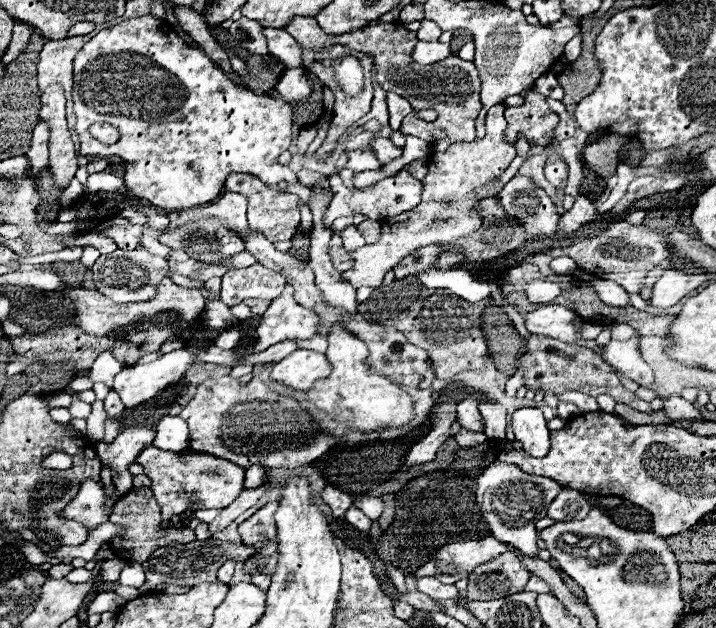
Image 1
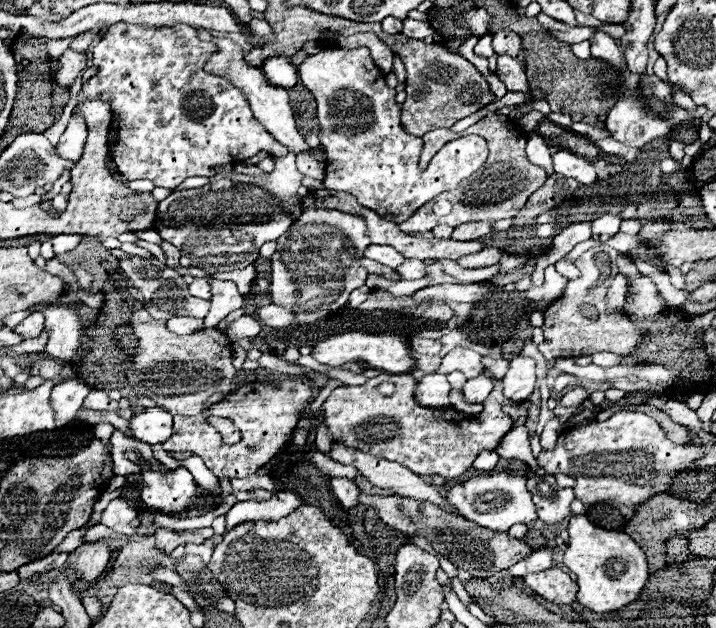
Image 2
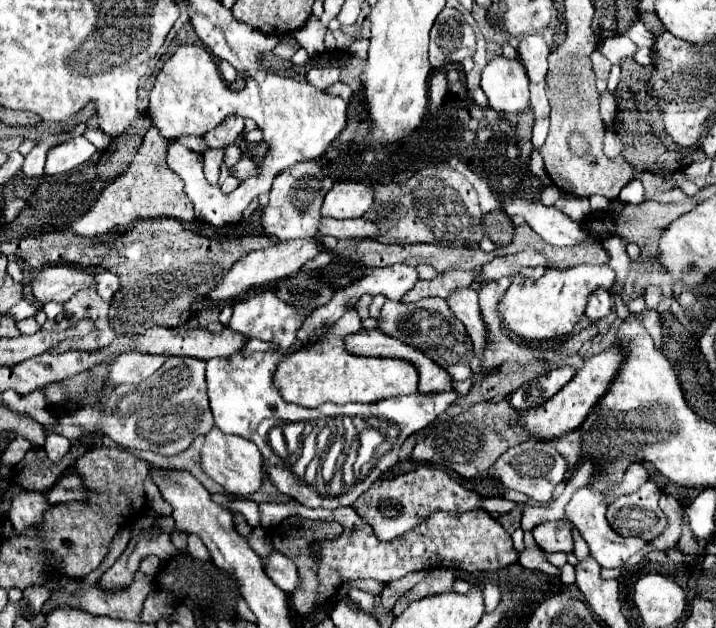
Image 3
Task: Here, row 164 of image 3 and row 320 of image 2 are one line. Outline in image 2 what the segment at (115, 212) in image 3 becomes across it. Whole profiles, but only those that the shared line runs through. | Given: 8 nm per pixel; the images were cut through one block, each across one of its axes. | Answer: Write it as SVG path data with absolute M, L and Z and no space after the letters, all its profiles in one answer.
M144 308L132 312L128 324L138 346L124 374L128 386L136 394L152 398L158 406L172 412L174 416L196 416L212 406L206 404L206 400L214 392L222 392L226 396L228 392L236 390L232 342L228 342L220 330L200 330L188 336L176 336L166 328L166 320L154 320Z

